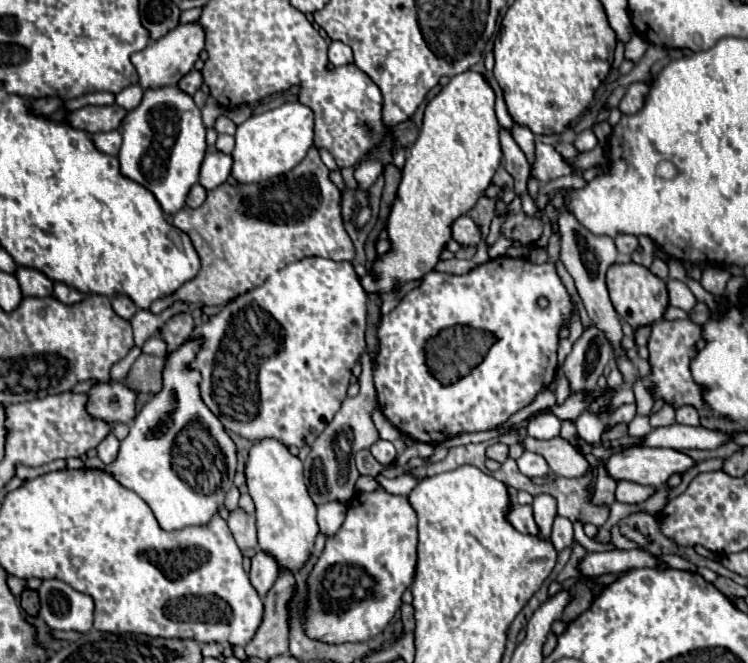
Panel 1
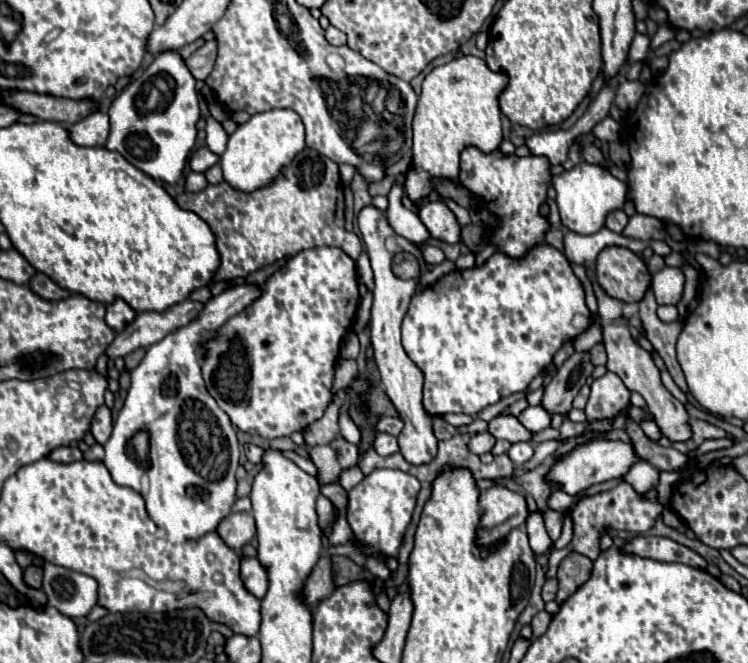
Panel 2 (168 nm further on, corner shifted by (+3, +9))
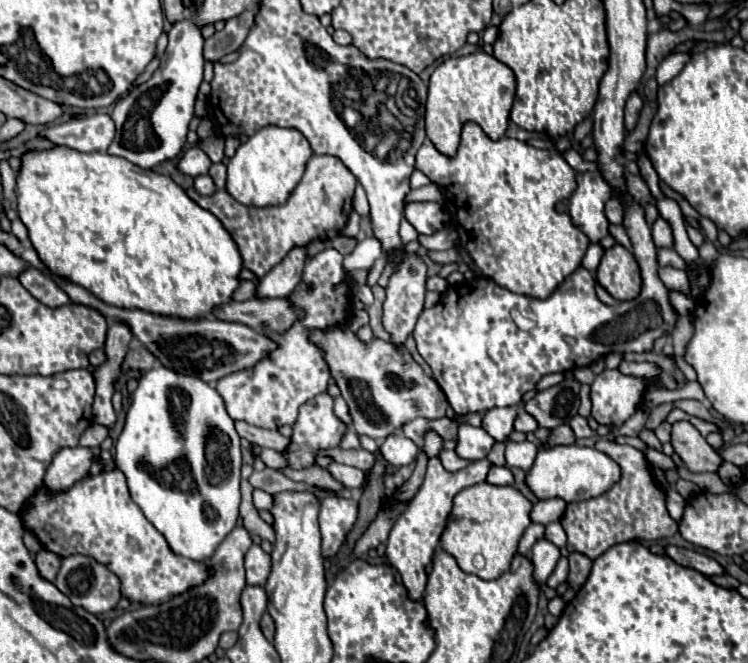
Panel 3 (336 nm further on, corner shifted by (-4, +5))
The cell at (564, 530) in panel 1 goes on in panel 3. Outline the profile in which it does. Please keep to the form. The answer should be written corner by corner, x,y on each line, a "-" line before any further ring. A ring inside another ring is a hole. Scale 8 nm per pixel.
560,522
548,524
548,526
546,526
546,532
544,532
544,538
550,540
552,544
556,544
558,548
566,546
566,532
564,532
564,528
562,528

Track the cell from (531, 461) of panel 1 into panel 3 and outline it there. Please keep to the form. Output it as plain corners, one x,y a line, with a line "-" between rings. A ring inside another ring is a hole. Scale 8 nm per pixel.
508,442
506,444
506,466
508,468
520,468
530,470
534,464
534,458
538,454
538,446
534,442

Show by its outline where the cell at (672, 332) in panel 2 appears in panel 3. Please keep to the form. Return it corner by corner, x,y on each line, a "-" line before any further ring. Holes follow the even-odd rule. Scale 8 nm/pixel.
610,224
608,226
608,232
610,232
610,236
618,242
618,244
622,244
622,246
626,246
628,250
632,248
632,244
630,244
630,238
628,238
628,234
626,234
626,230
622,228
622,226
614,226
614,224

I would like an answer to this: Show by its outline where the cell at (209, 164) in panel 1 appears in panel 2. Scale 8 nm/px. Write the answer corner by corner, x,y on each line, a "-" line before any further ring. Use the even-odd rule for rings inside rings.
207,146
197,148
197,150
191,154
191,158
189,158
189,166
191,166
193,172
207,172
207,170
209,170
213,164
217,164
217,162
219,162
219,156
213,154

